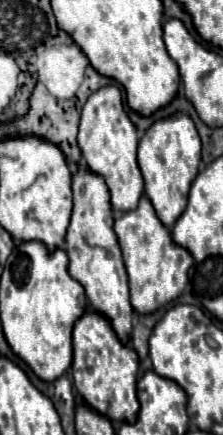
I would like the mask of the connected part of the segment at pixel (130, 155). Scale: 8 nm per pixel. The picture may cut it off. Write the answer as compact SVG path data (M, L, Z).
M115 85L101 87L87 99L81 115L77 141L87 167L105 177L113 209L115 211L135 209L143 195L143 177L137 165L137 127L123 109L123 97L119 87Z

